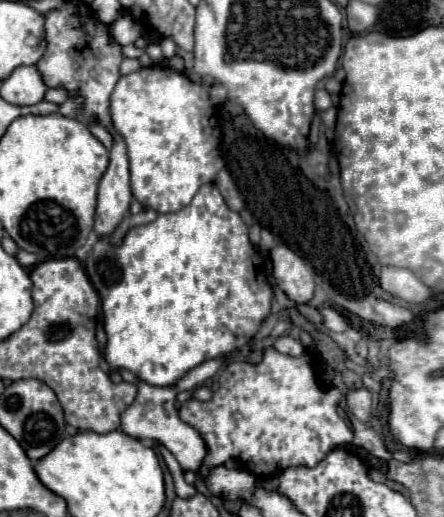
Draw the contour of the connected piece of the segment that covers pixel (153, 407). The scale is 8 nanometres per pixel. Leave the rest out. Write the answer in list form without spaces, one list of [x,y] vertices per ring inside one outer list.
[[[235,350],[219,358],[207,360],[188,372],[179,382],[171,387],[157,388],[157,386],[145,384],[145,382],[137,382],[139,394],[137,394],[135,402],[121,414],[121,430],[125,434],[129,434],[131,438],[151,440],[151,442],[157,442],[157,444],[165,446],[177,458],[177,462],[181,464],[183,470],[197,472],[199,466],[201,466],[201,460],[205,456],[205,442],[201,440],[201,436],[191,426],[181,422],[181,418],[177,414],[177,408],[175,408],[175,397],[179,392],[189,391],[202,385],[206,380],[215,375],[225,359],[235,357],[238,354],[239,350]]]

